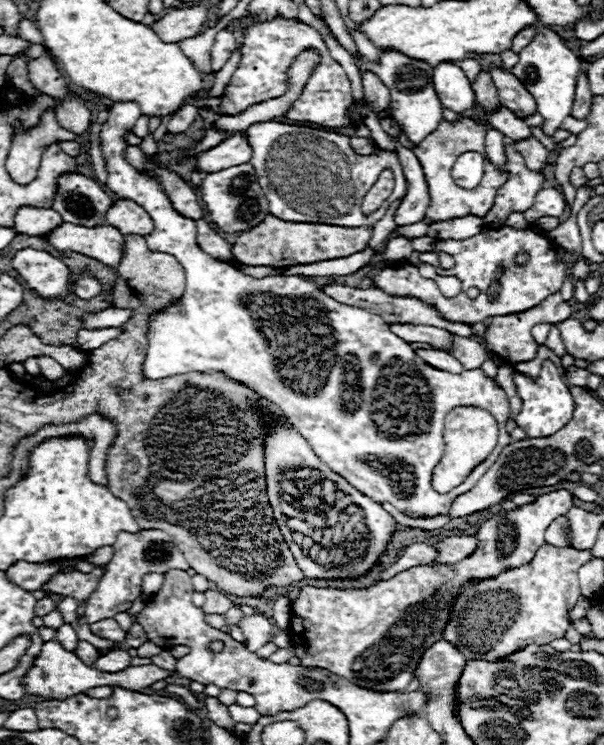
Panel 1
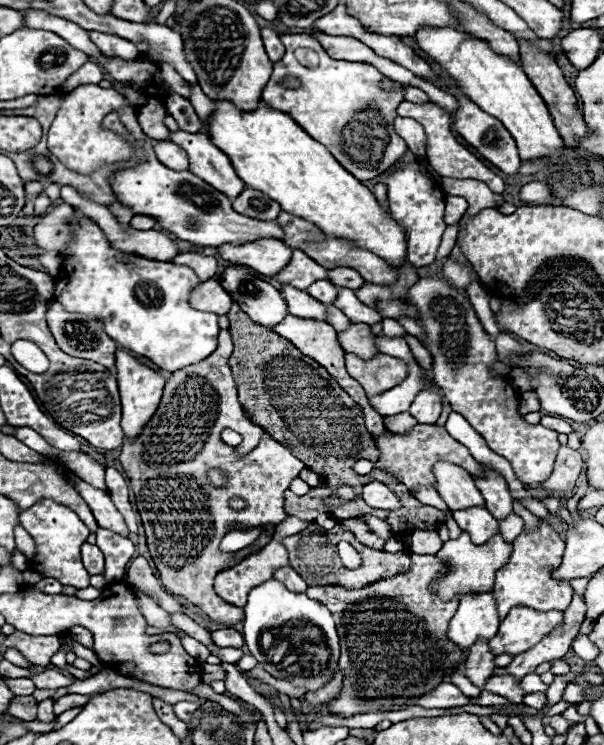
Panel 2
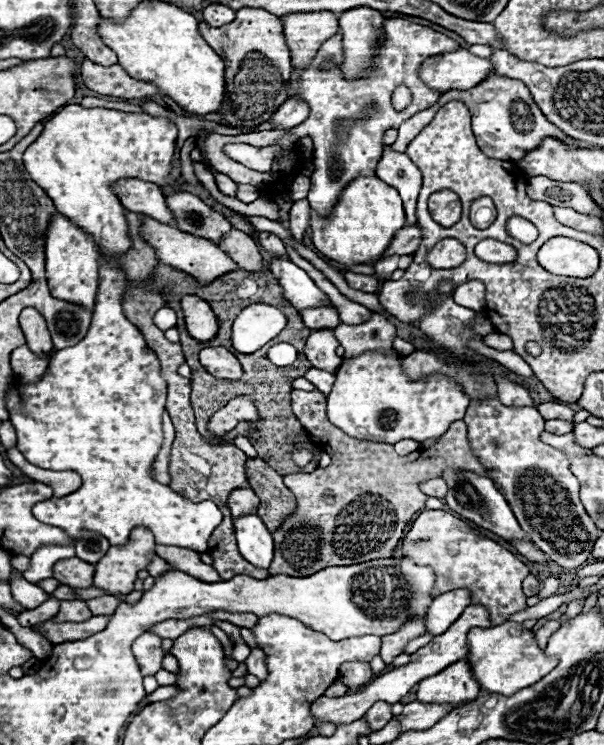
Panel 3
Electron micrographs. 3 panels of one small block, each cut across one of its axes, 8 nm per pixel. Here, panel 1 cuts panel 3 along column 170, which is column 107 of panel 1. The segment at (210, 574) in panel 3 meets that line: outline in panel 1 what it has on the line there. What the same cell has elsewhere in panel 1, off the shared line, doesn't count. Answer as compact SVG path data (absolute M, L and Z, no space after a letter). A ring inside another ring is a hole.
M98 548L98 552L86 556L84 560L94 566L106 566L112 560L112 554L114 554L114 548Z

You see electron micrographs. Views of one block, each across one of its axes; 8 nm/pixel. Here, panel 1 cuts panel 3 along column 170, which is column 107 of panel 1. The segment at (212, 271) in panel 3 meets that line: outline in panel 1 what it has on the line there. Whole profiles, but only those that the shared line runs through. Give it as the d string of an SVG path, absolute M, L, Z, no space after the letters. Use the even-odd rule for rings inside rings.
M64 222L46 240L56 250L72 250L90 256L112 270L118 268L124 252L124 236L114 226L78 228L76 224Z

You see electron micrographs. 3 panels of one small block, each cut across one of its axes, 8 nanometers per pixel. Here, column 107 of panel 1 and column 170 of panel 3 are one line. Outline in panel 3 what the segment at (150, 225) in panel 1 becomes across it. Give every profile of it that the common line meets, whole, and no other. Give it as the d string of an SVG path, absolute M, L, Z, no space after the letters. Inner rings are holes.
M122 178L112 184L112 190L120 198L122 206L138 214L150 216L164 224L172 224L172 212L166 206L166 198L160 192L160 186L154 182L144 182L138 178Z

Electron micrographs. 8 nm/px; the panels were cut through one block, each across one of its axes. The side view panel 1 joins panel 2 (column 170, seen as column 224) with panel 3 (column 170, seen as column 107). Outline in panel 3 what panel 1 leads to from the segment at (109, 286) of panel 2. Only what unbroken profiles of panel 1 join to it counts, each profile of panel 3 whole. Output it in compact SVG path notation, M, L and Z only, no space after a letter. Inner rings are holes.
M72 104L64 106L44 124L42 134L24 152L24 166L32 180L52 198L56 210L94 236L100 256L106 258L130 248L124 208L110 190L112 182L120 178L140 178L160 186L172 186L174 182L168 182L166 178L172 168L170 164L174 154L174 140L176 126L168 118L154 118L150 114L128 114L106 108L82 108L80 104Z

